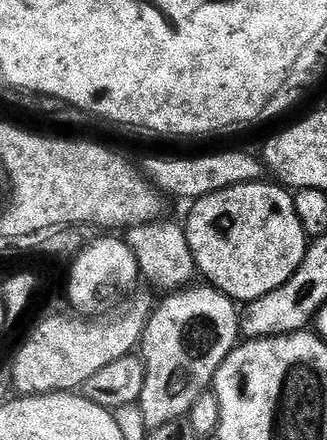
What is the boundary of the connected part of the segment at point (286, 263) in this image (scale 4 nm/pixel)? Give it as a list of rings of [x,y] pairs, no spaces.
[[[268,182],[234,185],[195,200],[186,222],[197,272],[201,276],[204,274],[211,286],[229,295],[240,305],[253,303],[258,297],[266,297],[266,293],[274,293],[274,289],[286,285],[286,281],[290,281],[290,277],[302,265],[310,246],[310,236],[302,229],[302,221],[298,221],[293,192],[275,182]]]

